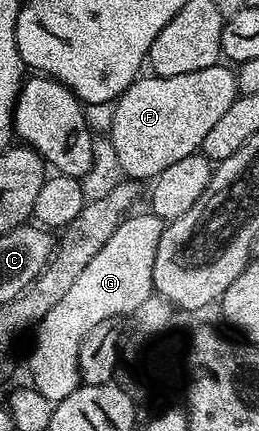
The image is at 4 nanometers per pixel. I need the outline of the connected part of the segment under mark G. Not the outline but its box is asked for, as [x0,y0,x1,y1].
[28,211,166,403]

